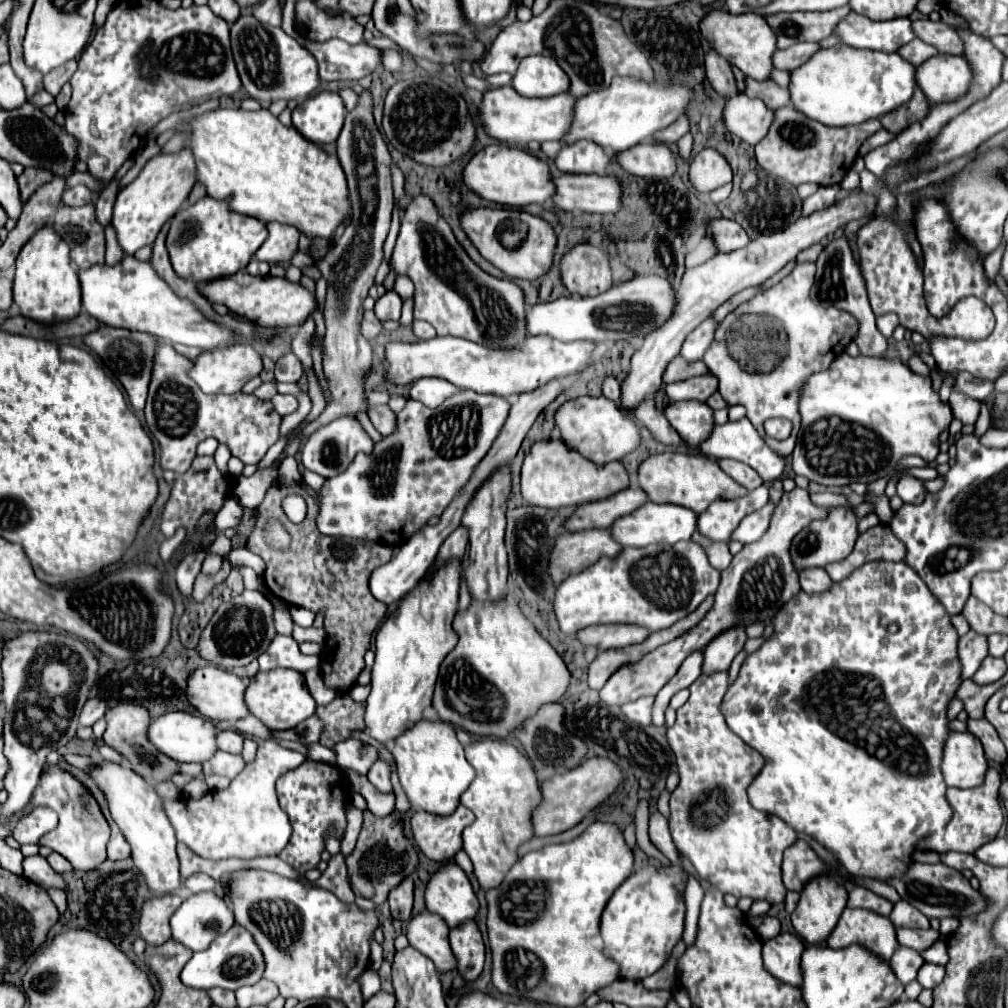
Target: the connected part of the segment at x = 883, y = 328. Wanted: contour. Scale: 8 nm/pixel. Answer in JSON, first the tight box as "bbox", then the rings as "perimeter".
{"bbox":[876,312,900,338],"perimeter":[[[888,312],[888,314],[878,316],[878,318],[876,318],[876,324],[878,324],[878,330],[880,330],[886,338],[890,338],[892,332],[900,326],[900,318],[898,318],[896,312]]]}

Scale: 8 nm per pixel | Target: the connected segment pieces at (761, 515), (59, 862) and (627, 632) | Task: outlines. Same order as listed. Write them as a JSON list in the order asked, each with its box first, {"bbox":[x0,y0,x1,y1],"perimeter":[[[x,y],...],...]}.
[{"bbox":[732,502,778,544],"perimeter":[[[768,502],[764,508],[746,516],[746,520],[742,520],[738,530],[734,532],[732,540],[738,540],[742,544],[752,544],[752,542],[760,540],[766,534],[766,528],[770,526],[770,520],[772,520],[776,506],[778,506],[776,502]]]},{"bbox":[48,852,72,874],"perimeter":[[[52,852],[52,854],[48,856],[48,864],[50,864],[52,870],[58,872],[58,874],[62,874],[62,872],[66,872],[66,870],[72,868],[72,864],[70,864],[64,856],[60,856],[60,854],[56,854],[56,852]]]},{"bbox":[576,624,650,650],"perimeter":[[[600,624],[588,626],[576,634],[582,644],[598,646],[598,650],[606,648],[622,648],[630,644],[638,644],[646,640],[650,634],[648,628],[636,624]]]}]

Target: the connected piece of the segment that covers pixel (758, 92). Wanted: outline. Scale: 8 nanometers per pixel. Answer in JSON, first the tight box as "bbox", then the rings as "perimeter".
{"bbox":[746,78,792,110],"perimeter":[[[746,78],[746,94],[750,98],[760,98],[770,110],[778,110],[778,108],[784,108],[784,106],[792,106],[790,90],[778,86],[774,80],[758,82],[758,80]]]}

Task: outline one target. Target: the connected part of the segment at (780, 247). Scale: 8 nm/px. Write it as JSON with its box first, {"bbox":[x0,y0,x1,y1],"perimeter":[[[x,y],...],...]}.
{"bbox":[622,190,878,410],"perimeter":[[[852,190],[846,198],[842,198],[838,204],[832,204],[824,210],[818,210],[806,218],[798,218],[790,228],[784,232],[776,232],[772,236],[758,236],[752,240],[746,248],[734,250],[734,252],[720,252],[708,262],[690,268],[684,272],[684,278],[676,292],[676,302],[672,308],[670,318],[660,328],[652,330],[644,336],[644,344],[640,350],[632,356],[632,368],[622,384],[622,404],[628,410],[634,410],[634,404],[638,400],[644,400],[646,396],[654,394],[662,386],[662,374],[666,366],[680,354],[680,346],[686,340],[688,332],[692,332],[700,322],[704,322],[720,304],[724,304],[728,298],[732,298],[736,292],[758,286],[776,272],[780,272],[788,262],[792,262],[798,252],[810,248],[812,244],[822,242],[824,238],[832,236],[838,228],[850,224],[852,220],[860,220],[866,216],[874,216],[878,206],[876,194],[866,194],[862,190]]]}

